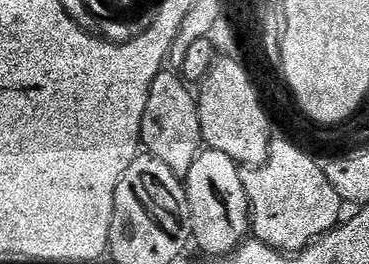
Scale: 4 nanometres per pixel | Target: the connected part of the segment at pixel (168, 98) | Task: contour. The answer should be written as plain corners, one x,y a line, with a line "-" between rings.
162,69
151,85
141,126
142,148
163,161
163,165
167,165
171,173
182,177
189,172
191,165
195,165
195,157
199,157
203,150
197,95
189,92
189,89
190,84
176,70

